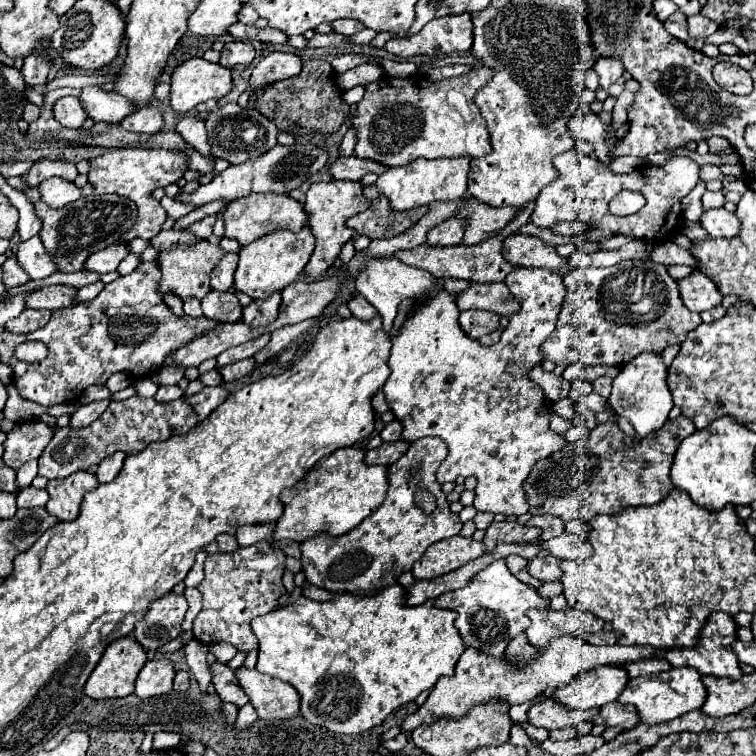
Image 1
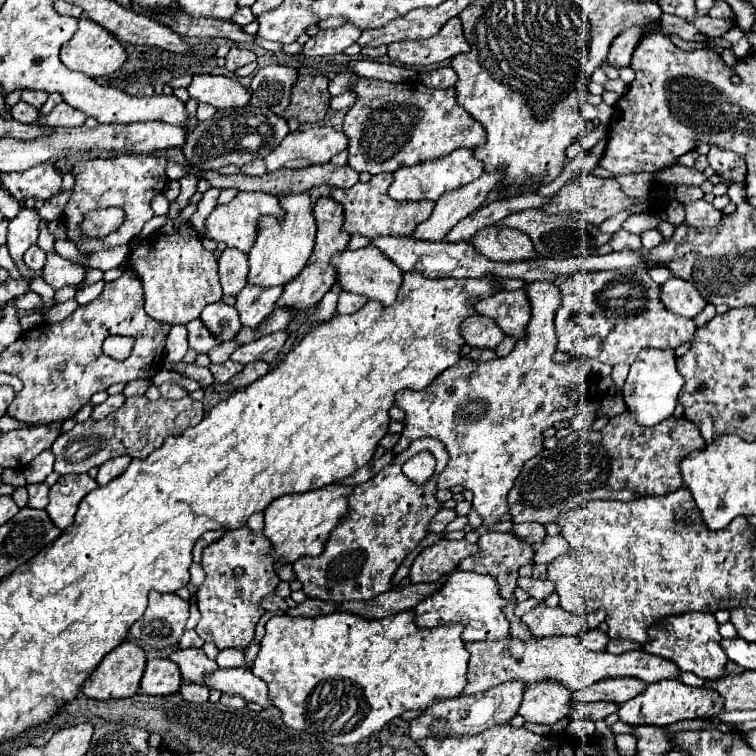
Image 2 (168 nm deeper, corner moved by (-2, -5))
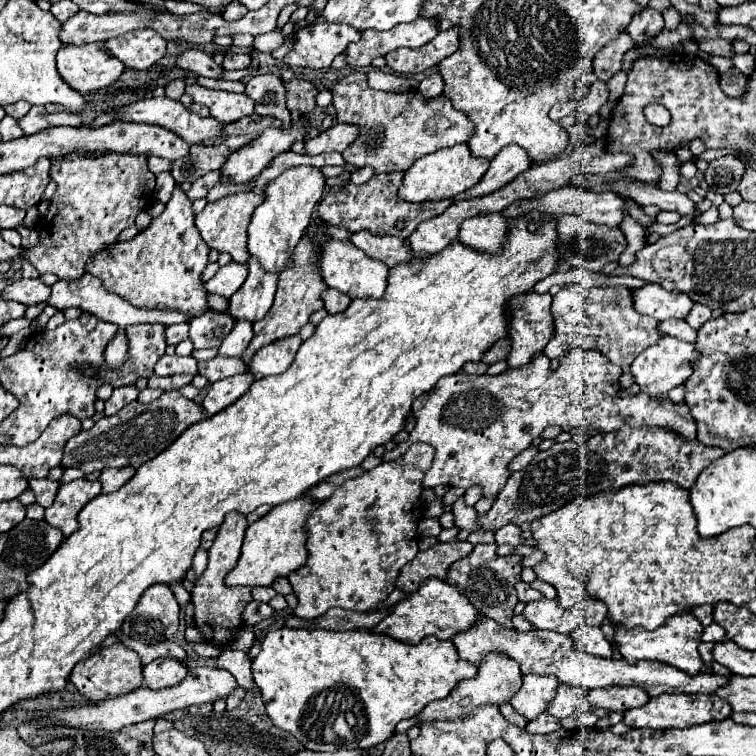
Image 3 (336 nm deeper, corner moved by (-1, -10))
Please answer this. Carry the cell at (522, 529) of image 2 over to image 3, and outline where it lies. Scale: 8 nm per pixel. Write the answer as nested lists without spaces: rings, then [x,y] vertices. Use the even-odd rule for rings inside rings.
[[[509,524],[501,530],[495,532],[495,542],[497,542],[497,550],[501,556],[507,556],[507,554],[513,554],[513,550],[517,546],[521,546],[525,542],[525,538],[521,536],[521,528],[515,526],[515,524]]]

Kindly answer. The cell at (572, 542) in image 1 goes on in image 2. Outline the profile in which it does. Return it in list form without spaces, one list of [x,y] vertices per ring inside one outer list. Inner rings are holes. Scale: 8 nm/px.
[[[546,537],[540,543],[534,543],[534,563],[550,563],[568,551],[570,547],[562,537]]]

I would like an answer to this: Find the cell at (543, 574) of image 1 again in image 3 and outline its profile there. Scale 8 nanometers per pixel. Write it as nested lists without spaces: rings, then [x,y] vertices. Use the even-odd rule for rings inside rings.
[[[517,582],[515,584],[515,590],[517,590],[517,598],[521,600],[521,602],[535,602],[535,600],[543,600],[543,594],[541,592],[537,592],[537,590],[533,590],[529,584],[525,584],[525,582]]]

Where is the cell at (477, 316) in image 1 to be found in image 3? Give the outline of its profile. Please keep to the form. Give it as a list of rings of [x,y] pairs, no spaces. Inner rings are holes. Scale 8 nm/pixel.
[[[501,338],[501,340],[497,340],[493,344],[493,348],[489,348],[489,352],[485,352],[481,356],[481,360],[485,360],[487,364],[493,364],[497,360],[505,360],[507,354],[509,354],[509,340],[507,338]]]

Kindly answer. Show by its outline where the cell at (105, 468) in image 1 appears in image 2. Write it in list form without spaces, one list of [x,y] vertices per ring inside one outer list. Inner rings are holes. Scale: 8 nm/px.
[[[120,455],[120,457],[116,457],[116,459],[106,461],[106,463],[100,467],[100,471],[98,471],[98,477],[96,477],[98,485],[106,485],[106,483],[110,483],[112,479],[120,477],[122,471],[126,471],[126,467],[130,465],[130,461],[132,461],[132,459],[130,459],[128,455]]]

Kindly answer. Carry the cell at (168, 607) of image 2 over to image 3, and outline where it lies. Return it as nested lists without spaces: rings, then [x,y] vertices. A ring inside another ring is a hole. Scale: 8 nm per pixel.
[[[153,584],[147,588],[133,610],[133,616],[125,620],[121,632],[143,644],[161,644],[173,638],[179,628],[179,602],[169,586]]]

